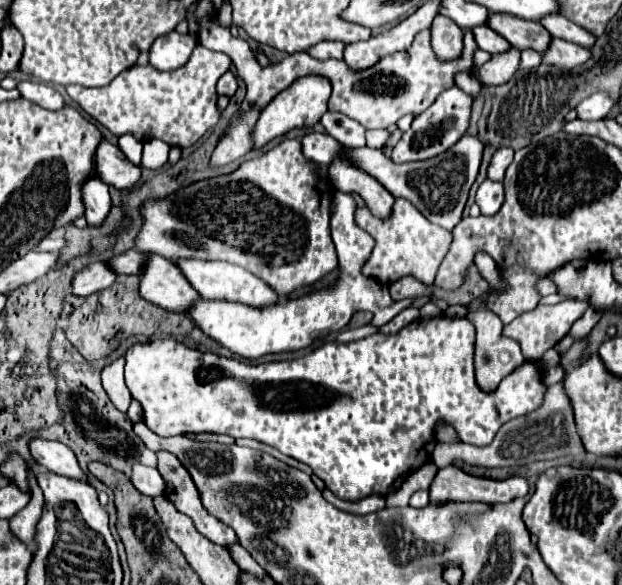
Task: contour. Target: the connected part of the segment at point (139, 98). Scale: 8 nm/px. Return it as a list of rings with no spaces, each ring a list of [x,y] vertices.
[[[197,44],[189,62],[177,70],[161,72],[151,64],[123,70],[111,84],[101,88],[85,88],[71,84],[67,94],[101,126],[115,136],[133,134],[139,142],[159,138],[169,146],[193,146],[219,120],[217,110],[217,80],[231,68],[231,58],[223,52],[213,52]]]

